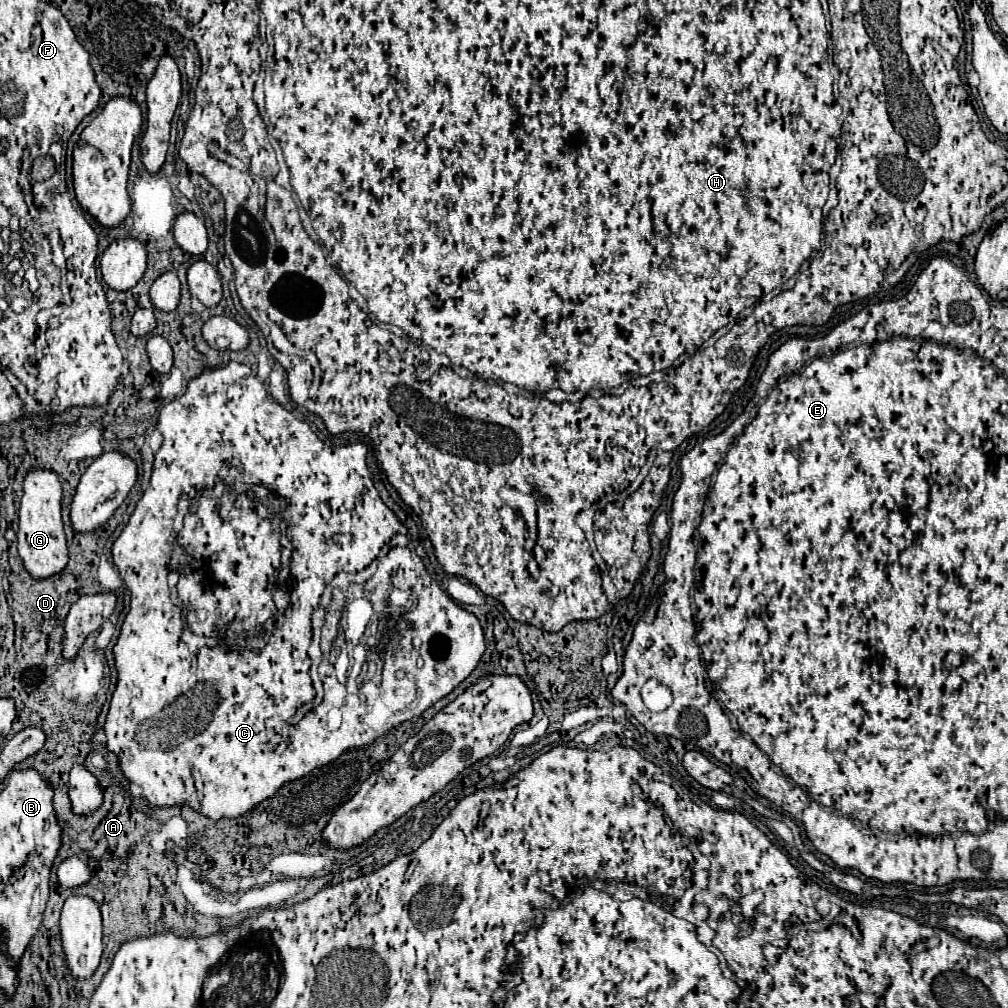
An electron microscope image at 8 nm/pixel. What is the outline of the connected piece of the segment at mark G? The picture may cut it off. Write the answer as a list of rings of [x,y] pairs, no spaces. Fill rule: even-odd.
[[[44,468],[28,470],[24,478],[24,496],[20,502],[18,524],[18,552],[28,574],[34,580],[46,580],[60,574],[68,564],[68,546],[62,522],[62,482],[60,474]]]

